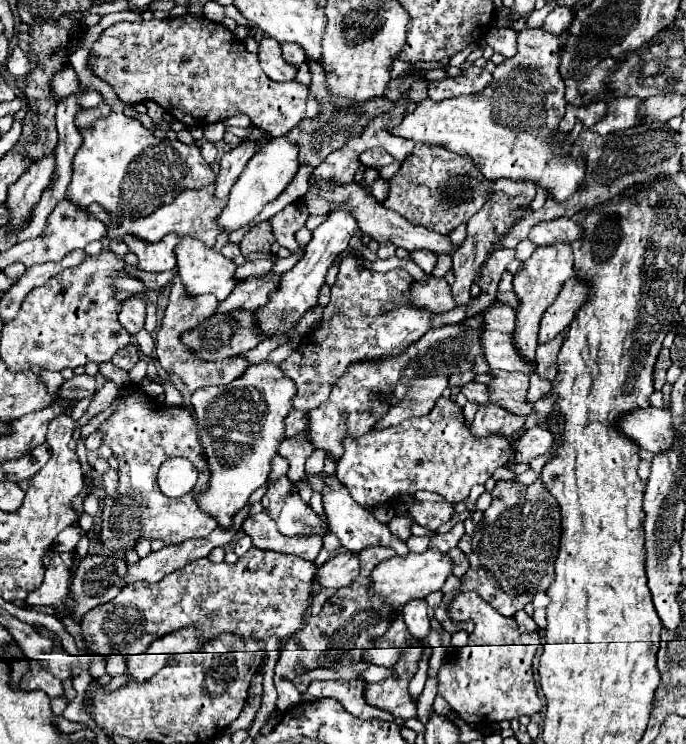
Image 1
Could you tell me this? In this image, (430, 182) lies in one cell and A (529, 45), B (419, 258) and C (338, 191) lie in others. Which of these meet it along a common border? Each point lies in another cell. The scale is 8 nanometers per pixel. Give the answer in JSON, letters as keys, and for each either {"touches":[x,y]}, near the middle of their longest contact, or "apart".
{"A":{"touches":[460,155]},"B":"apart","C":{"touches":[394,211]}}

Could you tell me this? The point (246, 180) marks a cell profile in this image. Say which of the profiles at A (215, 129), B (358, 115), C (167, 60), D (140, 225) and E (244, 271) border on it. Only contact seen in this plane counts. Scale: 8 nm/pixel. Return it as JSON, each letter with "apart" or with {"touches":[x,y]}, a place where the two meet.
{"A":"apart","B":{"touches":[296,147]},"C":{"touches":[278,136]},"D":{"touches":[218,215]},"E":"apart"}

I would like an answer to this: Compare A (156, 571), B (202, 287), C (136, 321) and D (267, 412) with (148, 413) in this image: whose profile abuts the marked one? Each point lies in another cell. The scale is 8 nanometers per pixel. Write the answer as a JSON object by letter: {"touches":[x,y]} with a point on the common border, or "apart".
{"A":{"touches":[191,538]},"B":"apart","C":"apart","D":{"touches":[209,473]}}

